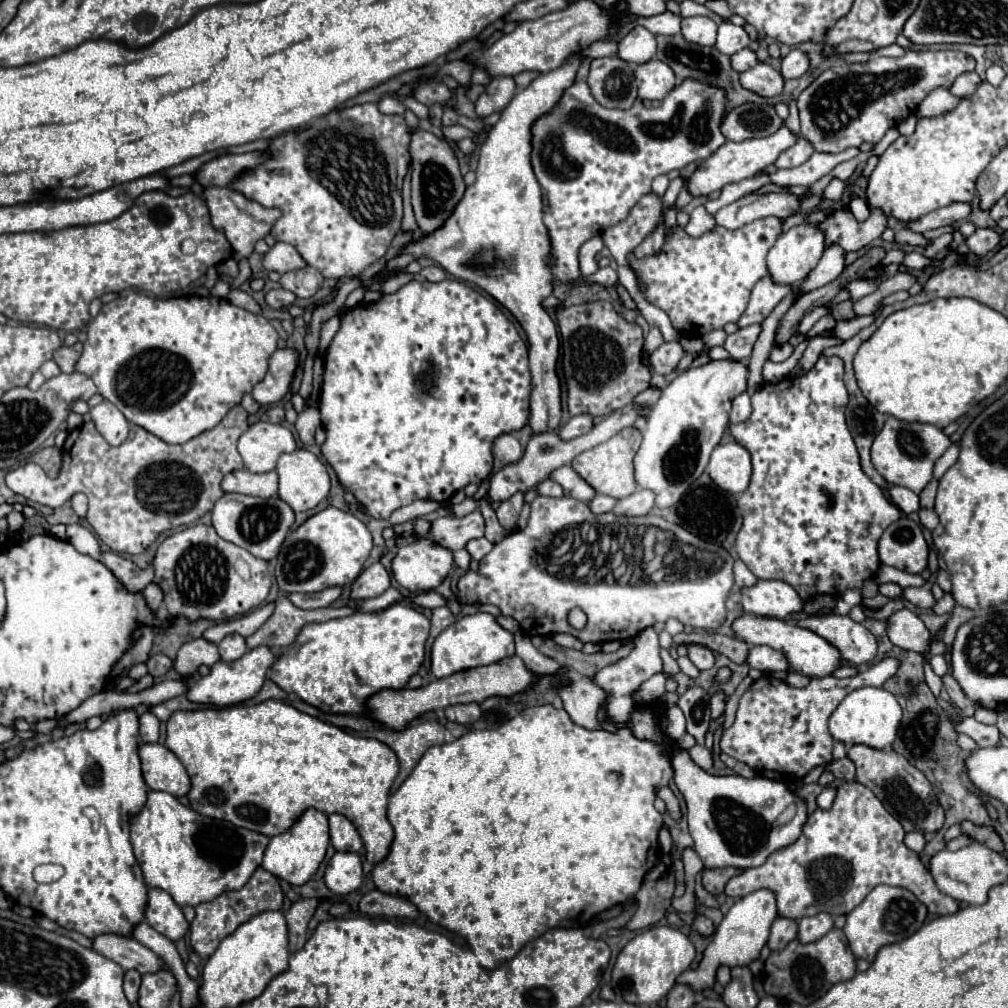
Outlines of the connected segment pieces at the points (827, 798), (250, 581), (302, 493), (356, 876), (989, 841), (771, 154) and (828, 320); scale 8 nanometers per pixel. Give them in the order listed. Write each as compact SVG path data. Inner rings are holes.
M828 787L824 789L820 795L818 795L818 807L820 809L830 809L832 807L832 801L834 801L834 795L836 795L836 789L834 787Z
M192 525L166 537L154 557L154 581L164 591L164 603L172 617L230 619L258 607L270 593L270 571L264 559L224 541L212 525Z
M296 449L292 453L284 453L278 459L276 473L278 473L278 497L284 503L288 503L294 513L314 509L322 499L326 499L330 491L330 477L324 463L308 449Z
M336 853L324 873L326 887L336 895L352 893L362 883L362 863L358 853Z
M962 821L962 823L960 823L960 827L962 827L962 833L970 835L970 837L972 837L972 839L976 839L978 843L982 843L982 845L986 845L986 847L990 847L990 849L994 849L994 851L998 851L998 853L1002 853L1002 851L1004 851L1002 839L1000 839L1000 835L996 833L996 829L994 829L994 827L976 825L976 823L972 823L972 821Z
M786 127L778 129L774 135L770 135L766 139L748 139L748 141L742 141L742 143L726 141L714 155L710 155L708 159L704 159L700 163L700 167L686 179L686 187L688 187L688 191L694 197L710 195L714 191L720 191L728 183L738 183L742 179L748 179L748 177L758 175L770 163L774 163L784 149L792 147L794 143L796 143L796 135L792 135Z
M831 314L826 315L812 327L812 329L806 334L806 337L808 337L808 339L812 339L820 335L823 331L833 329L835 325L836 320L833 316Z

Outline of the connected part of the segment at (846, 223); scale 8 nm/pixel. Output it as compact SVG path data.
M836 209L822 223L818 223L818 229L824 233L826 247L840 245L844 251L858 251L882 237L886 217L882 211L870 211L866 221L856 221L850 209Z

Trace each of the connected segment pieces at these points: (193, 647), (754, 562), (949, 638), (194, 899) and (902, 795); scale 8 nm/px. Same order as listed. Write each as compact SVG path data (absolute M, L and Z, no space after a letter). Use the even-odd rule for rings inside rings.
M200 637L200 639L194 639L194 641L180 647L172 667L174 667L174 671L178 675L186 677L186 675L196 673L200 665L212 667L216 661L220 661L218 647L214 643L210 643L210 641L206 641L204 637Z
M820 355L820 359L816 361L816 365L804 373L804 375L792 375L792 377L786 377L782 379L780 383L766 383L762 385L762 389L758 389L754 395L752 395L752 415L748 421L744 423L736 423L736 425L730 425L730 431L732 431L732 437L744 445L750 455L752 455L752 465L754 465L754 471L752 471L752 479L750 479L750 485L748 489L738 497L738 509L742 513L742 529L738 531L736 535L736 551L738 551L738 557L746 563L746 567L760 579L780 579L780 581L786 581L788 585L792 585L796 589L796 593L800 595L800 599L806 603L810 597L814 595L830 595L834 599L842 597L848 589L860 589L862 583L866 579L870 579L872 575L876 575L878 567L880 567L880 559L878 559L878 539L882 537L882 531L898 521L900 517L900 511L898 507L894 507L894 503L884 495L884 491L872 483L866 473L862 471L860 467L860 457L858 457L858 449L854 445L854 439L846 427L846 419L844 419L844 409L846 409L846 403L848 403L848 393L846 393L846 387L842 383L842 375L844 375L844 365L842 365L842 359L838 357L826 357L826 355ZM822 489L830 491L830 499L822 493Z
M956 607L956 609L952 611L952 615L950 615L948 623L946 623L946 631L944 631L944 643L948 645L948 649L950 649L952 641L954 641L954 635L956 635L956 631L958 631L958 627L960 627L962 623L970 621L972 617L976 617L976 611L970 611L970 609L966 609L966 607Z
M150 791L144 809L132 817L130 823L130 843L142 867L146 885L152 889L162 889L170 893L178 905L190 907L212 901L226 891L242 889L250 875L260 867L268 841L270 837L262 833L202 817L170 793L162 791ZM220 859L240 861L230 867L222 867L224 863Z
M852 745L848 749L848 759L856 765L856 781L866 785L894 815L906 833L922 831L934 833L944 823L944 811L936 799L930 781L904 757L892 749L872 749L868 745ZM860 777L860 779L858 779Z

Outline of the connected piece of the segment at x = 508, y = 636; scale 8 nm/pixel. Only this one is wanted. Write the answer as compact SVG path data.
M476 613L460 617L454 625L446 627L432 643L430 651L430 671L434 677L448 677L454 671L464 671L470 667L480 667L486 663L494 663L506 655L514 653L514 637L510 631L502 629L494 615Z

